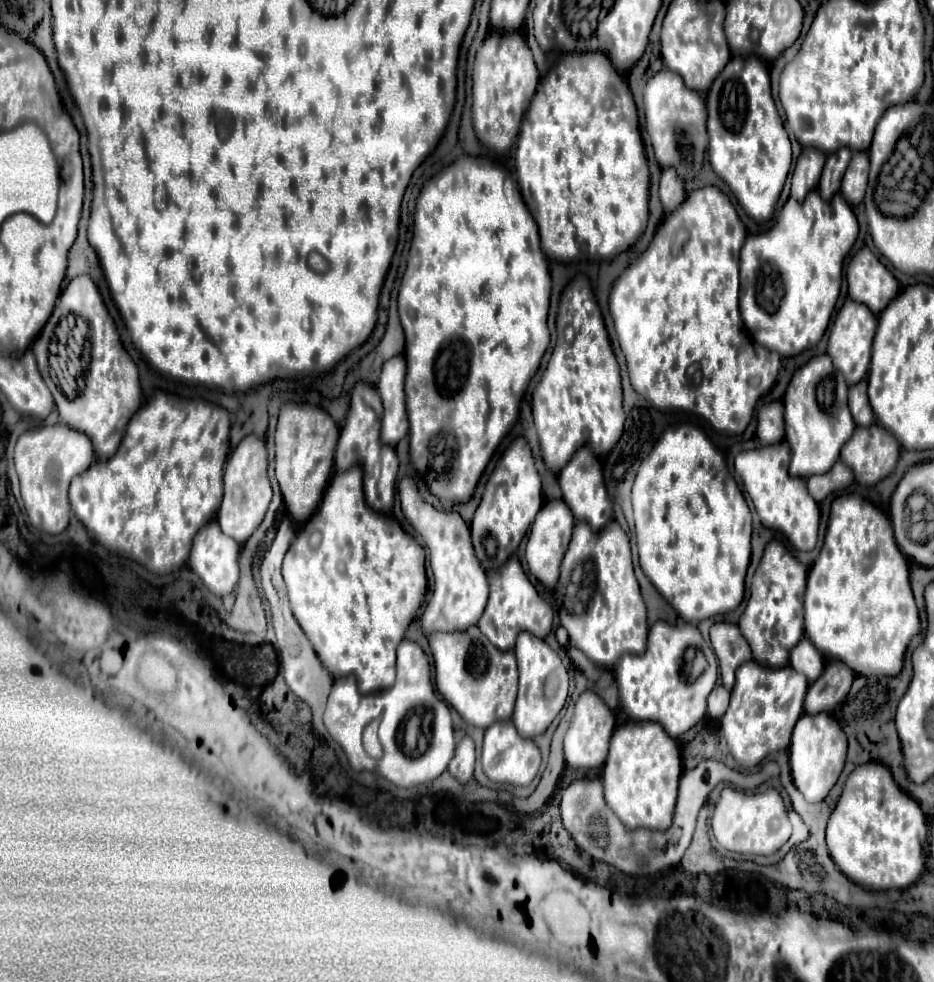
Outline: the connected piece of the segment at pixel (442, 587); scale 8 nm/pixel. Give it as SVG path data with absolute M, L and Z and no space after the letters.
M404 477L400 481L398 495L408 523L422 535L430 551L430 567L434 571L434 597L420 619L422 631L424 635L436 631L466 631L470 625L478 623L488 601L488 581L484 569L480 569L480 561L476 561L476 555L472 553L470 527L458 513L436 511L430 503L426 503L412 477Z

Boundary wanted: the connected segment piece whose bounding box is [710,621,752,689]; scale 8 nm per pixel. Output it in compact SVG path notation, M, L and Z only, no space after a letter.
M714 623L710 627L710 641L712 649L718 657L722 685L726 689L732 689L734 685L734 671L744 663L752 659L752 651L748 649L748 643L744 641L738 625L734 623Z

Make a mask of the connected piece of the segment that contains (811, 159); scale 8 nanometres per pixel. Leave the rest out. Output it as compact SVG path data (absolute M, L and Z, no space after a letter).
M808 147L802 149L792 177L792 197L796 197L798 201L804 201L806 193L818 185L824 161L826 161L824 151L808 149Z

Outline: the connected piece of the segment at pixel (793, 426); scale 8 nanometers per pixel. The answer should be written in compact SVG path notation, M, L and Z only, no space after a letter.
M826 353L812 357L794 373L784 395L784 419L786 443L792 449L790 473L798 477L826 473L836 463L844 441L856 429L852 413L848 413L848 385L844 375L832 365L832 357Z

